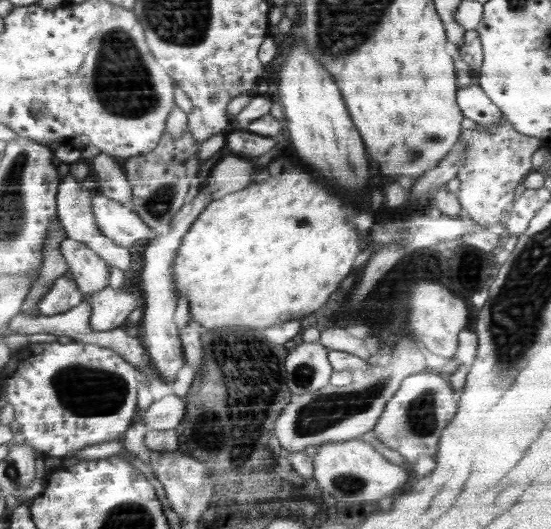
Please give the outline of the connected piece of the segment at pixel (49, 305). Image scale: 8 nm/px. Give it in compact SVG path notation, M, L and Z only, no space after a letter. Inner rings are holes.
M64 275L60 276L53 287L54 289L44 295L41 302L37 304L42 315L53 316L66 313L85 301L84 293L75 279Z

